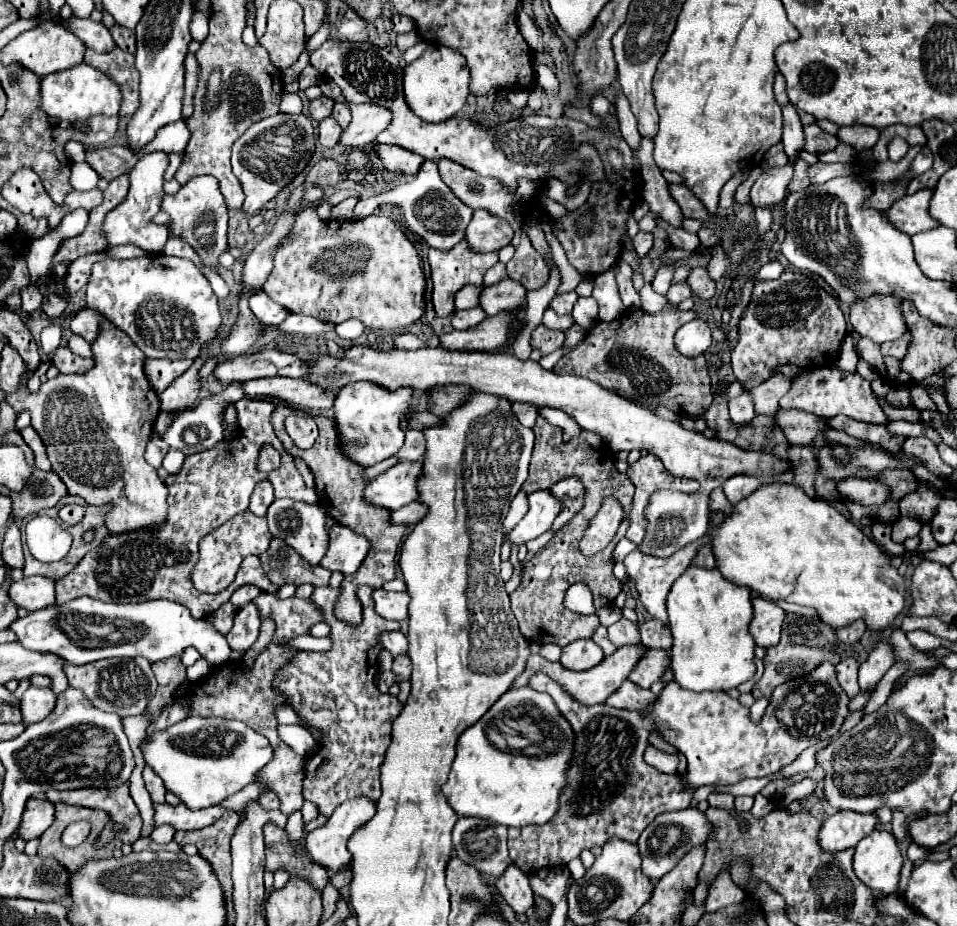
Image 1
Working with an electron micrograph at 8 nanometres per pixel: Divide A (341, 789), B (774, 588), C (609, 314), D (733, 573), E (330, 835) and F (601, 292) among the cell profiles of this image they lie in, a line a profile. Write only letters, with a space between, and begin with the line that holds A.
A
B D
C F
E

